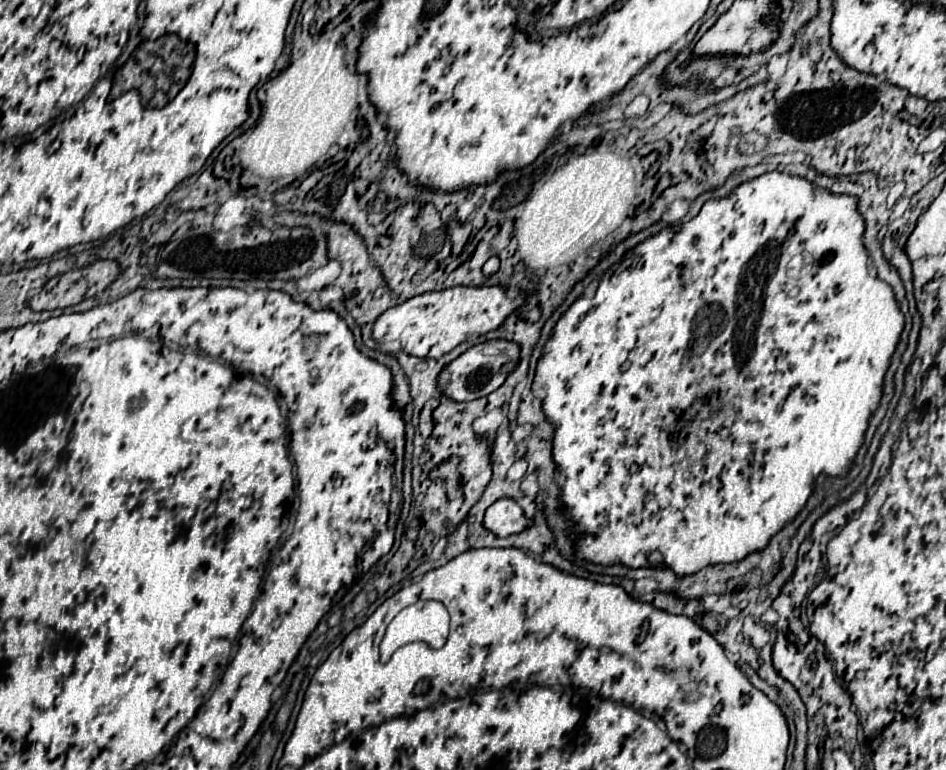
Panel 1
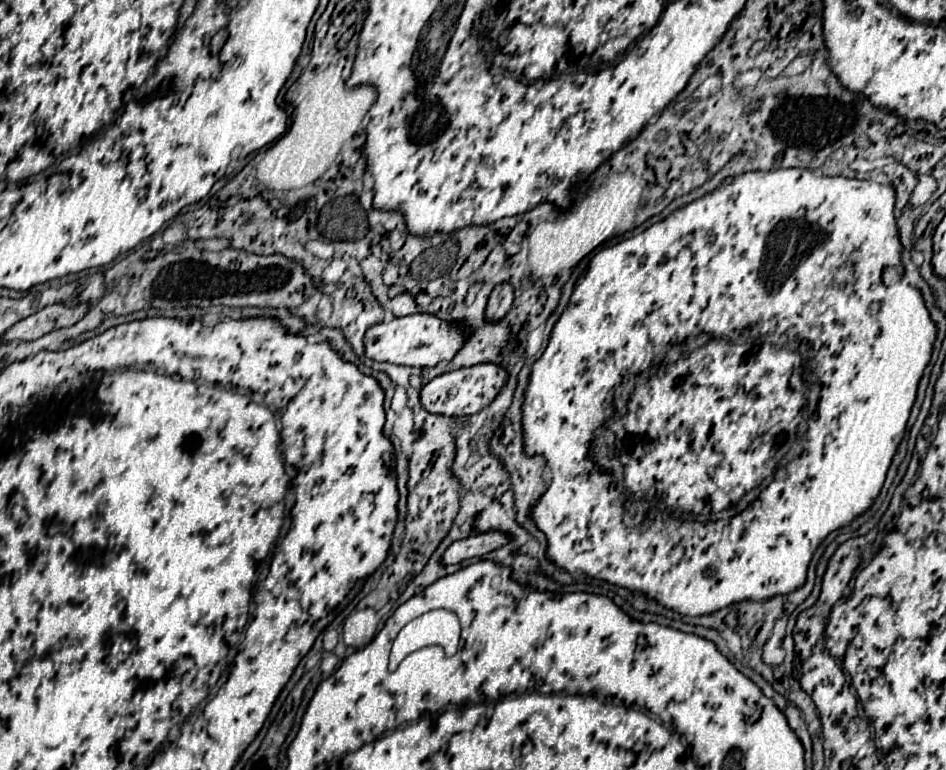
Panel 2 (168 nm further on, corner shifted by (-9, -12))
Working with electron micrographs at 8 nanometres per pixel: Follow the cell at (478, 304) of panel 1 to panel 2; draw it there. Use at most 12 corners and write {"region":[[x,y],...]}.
{"region":[[429,314],[367,328],[367,358],[411,368],[449,362],[459,326]]}

